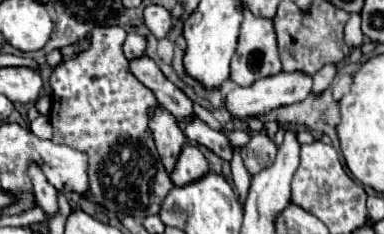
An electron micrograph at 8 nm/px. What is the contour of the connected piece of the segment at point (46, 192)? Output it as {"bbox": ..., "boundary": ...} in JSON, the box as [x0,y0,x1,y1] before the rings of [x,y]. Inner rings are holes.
{"bbox":[29,163,59,217],"boundary":[[[31,163],[31,167],[29,167],[29,175],[31,175],[31,179],[33,179],[37,205],[39,205],[49,217],[55,217],[57,211],[59,211],[59,205],[57,205],[57,189],[47,183],[43,171],[41,171],[35,163]]]}

